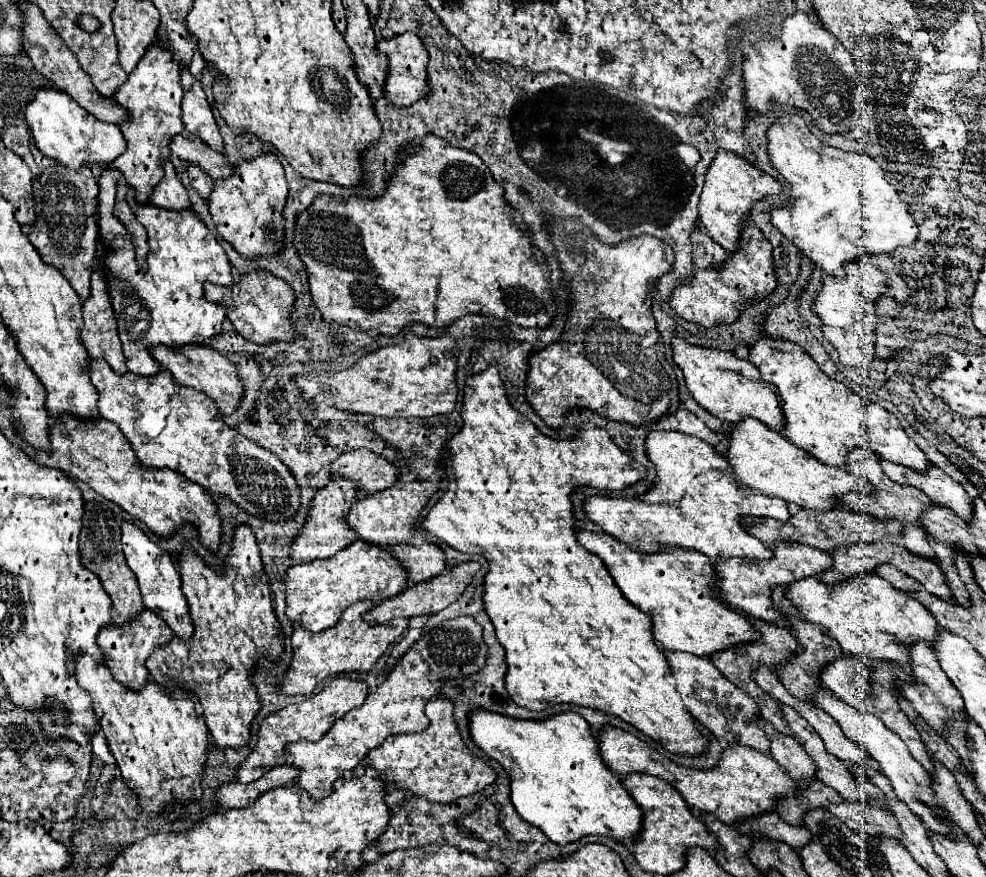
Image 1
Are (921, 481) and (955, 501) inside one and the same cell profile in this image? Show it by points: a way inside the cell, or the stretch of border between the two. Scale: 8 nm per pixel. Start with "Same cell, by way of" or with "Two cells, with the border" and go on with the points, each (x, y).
Same cell, by way of (940, 484)

